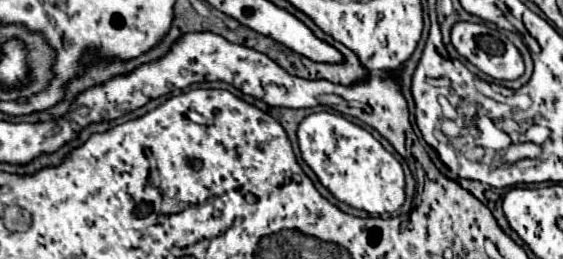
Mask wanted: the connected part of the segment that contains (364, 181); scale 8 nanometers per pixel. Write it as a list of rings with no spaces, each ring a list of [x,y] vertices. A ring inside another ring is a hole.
[[[311,113],[307,119],[297,129],[299,137],[299,149],[303,161],[317,173],[319,181],[343,203],[355,207],[355,209],[365,209],[371,215],[383,215],[383,213],[393,213],[405,203],[405,175],[401,163],[363,127],[347,121],[341,115],[335,113]]]

